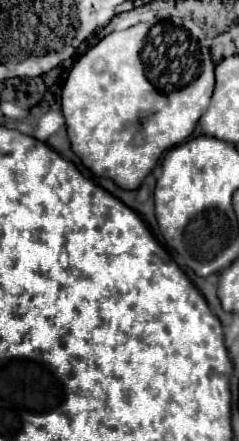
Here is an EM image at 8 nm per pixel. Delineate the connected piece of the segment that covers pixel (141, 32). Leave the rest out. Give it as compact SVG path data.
M166 17L166 19L154 19L154 21L138 23L138 25L130 27L130 29L124 29L124 31L112 31L96 47L92 47L90 51L86 51L78 59L78 63L72 67L72 71L70 71L70 75L68 75L68 79L64 83L64 89L62 89L62 111L64 111L64 117L66 117L72 151L82 159L84 167L88 167L94 175L108 177L122 189L136 189L142 183L142 179L154 169L154 165L160 161L160 157L164 155L166 149L170 149L174 145L180 145L180 143L184 143L190 137L190 133L194 131L200 115L210 105L212 91L214 91L214 63L212 63L212 59L208 55L208 39L206 39L202 29L192 19Z

